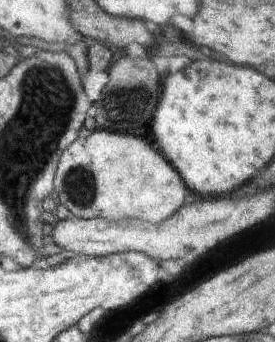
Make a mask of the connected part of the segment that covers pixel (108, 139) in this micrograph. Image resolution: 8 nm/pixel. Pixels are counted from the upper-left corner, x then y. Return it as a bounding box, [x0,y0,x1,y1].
[58,131,188,224]

